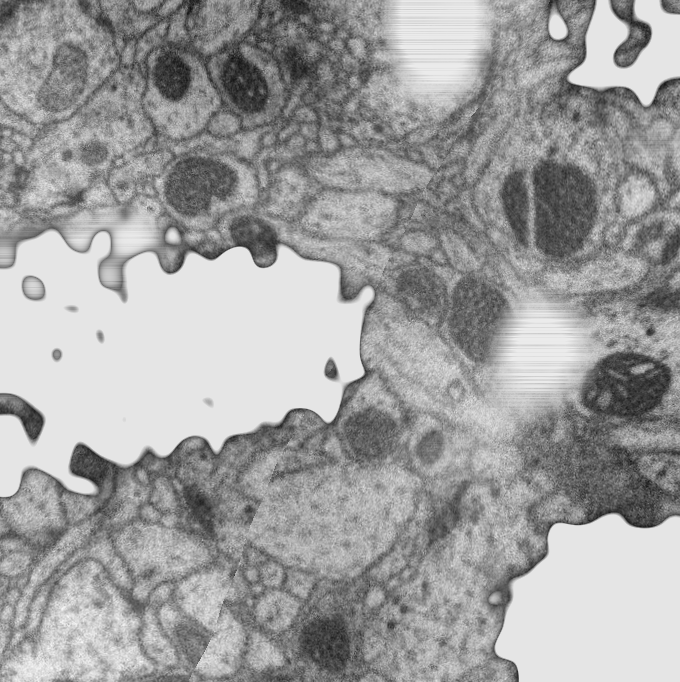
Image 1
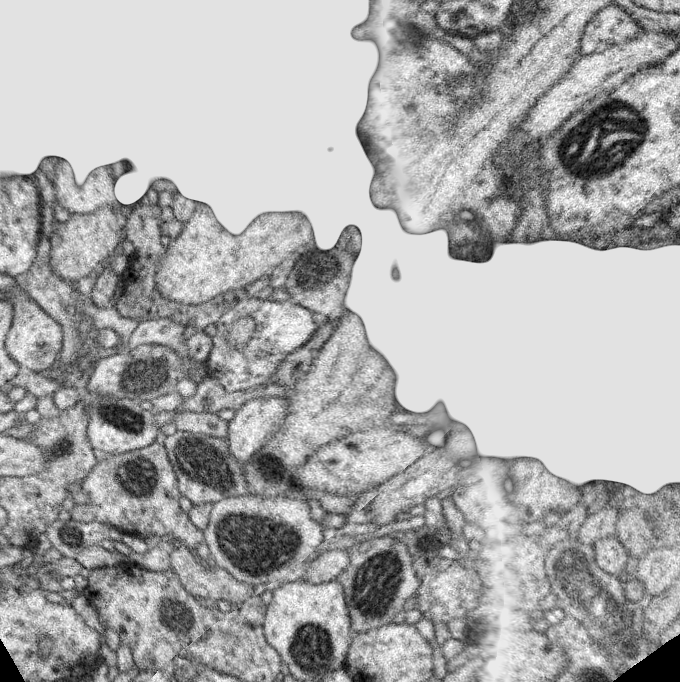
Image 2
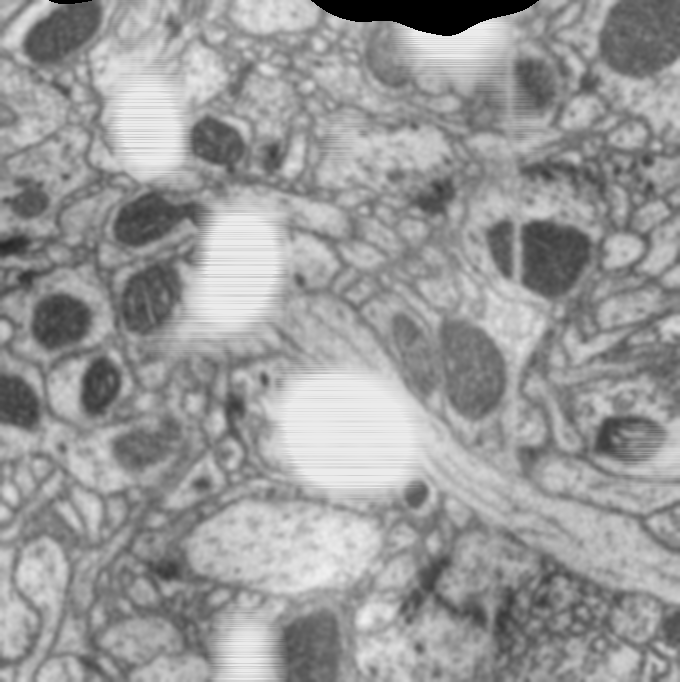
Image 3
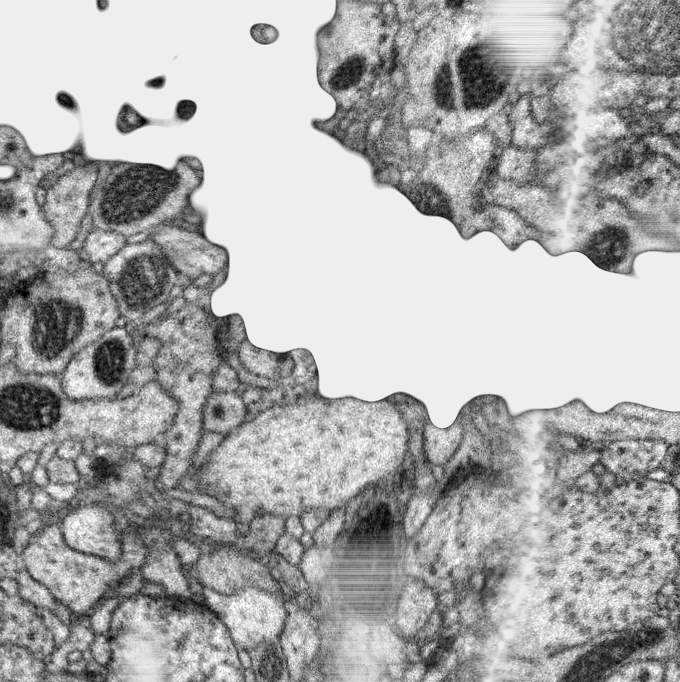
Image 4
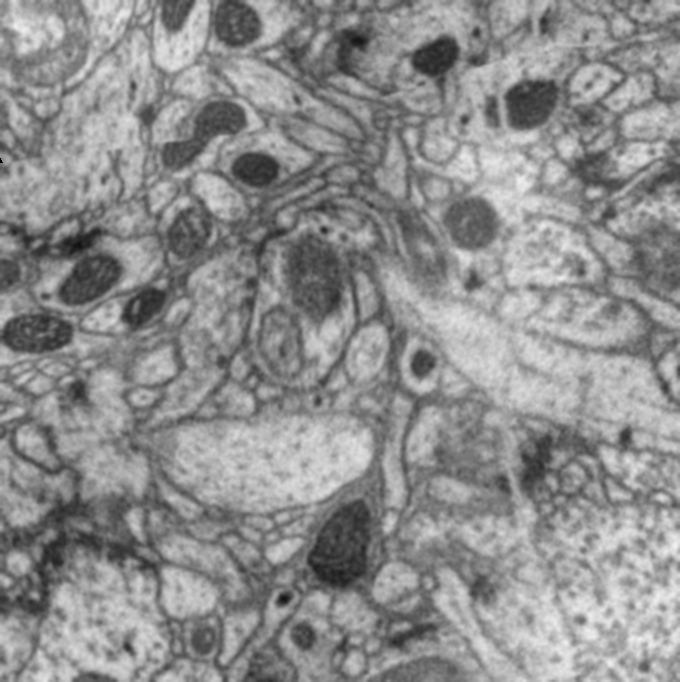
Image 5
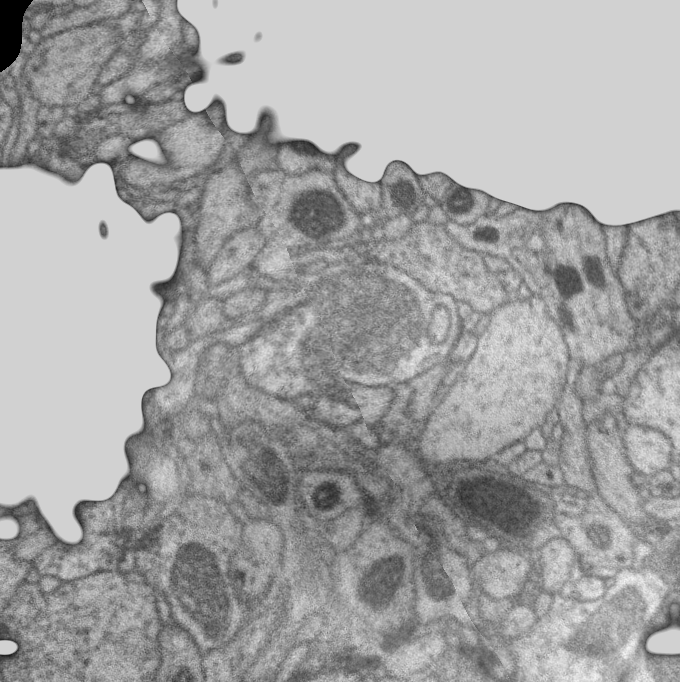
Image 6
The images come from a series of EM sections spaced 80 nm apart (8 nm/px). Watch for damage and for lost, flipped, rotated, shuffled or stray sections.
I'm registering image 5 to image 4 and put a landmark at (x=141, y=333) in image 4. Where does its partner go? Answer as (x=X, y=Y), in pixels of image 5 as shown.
(x=183, y=283)

